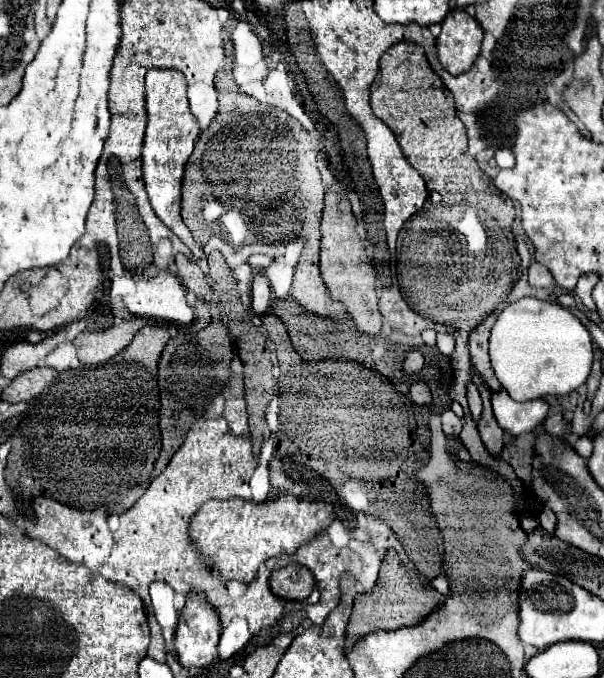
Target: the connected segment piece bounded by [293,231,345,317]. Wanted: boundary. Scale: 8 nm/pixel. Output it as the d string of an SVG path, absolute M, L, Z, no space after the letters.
M319 231L305 237L305 247L301 251L295 277L293 277L293 297L309 311L325 317L343 317L345 309L337 299L331 299L321 275L319 275Z

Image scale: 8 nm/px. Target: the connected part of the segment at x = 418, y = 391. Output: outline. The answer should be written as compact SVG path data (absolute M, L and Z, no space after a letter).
M415 381L411 383L411 399L417 403L417 405L423 405L423 407L431 407L433 405L433 397L431 397L431 391L429 387L423 383L423 381Z

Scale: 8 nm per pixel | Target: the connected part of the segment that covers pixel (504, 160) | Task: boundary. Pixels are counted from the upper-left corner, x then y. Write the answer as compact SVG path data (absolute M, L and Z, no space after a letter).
M497 145L497 149L495 149L495 161L497 161L497 165L499 165L501 169L513 167L513 165L515 165L513 151L511 151L509 147L505 147L505 145Z

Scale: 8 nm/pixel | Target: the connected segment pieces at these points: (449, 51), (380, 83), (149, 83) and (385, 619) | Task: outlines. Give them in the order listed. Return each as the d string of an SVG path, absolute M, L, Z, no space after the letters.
M453 9L445 17L443 31L437 37L439 61L453 75L469 71L481 51L481 39L481 25L463 9Z
M401 41L381 57L379 75L371 85L371 107L395 133L405 159L425 179L429 193L437 191L437 201L431 199L427 209L401 229L405 231L397 241L401 295L415 313L453 325L459 335L471 335L473 327L503 307L519 279L521 257L511 233L513 201L491 187L491 177L479 169L475 157L465 155L465 125L455 119L453 95L431 71L421 45Z
M151 69L145 76L145 100L147 121L145 143L143 143L143 181L149 193L151 207L157 217L191 249L191 253L201 259L203 247L193 239L187 225L179 213L181 201L181 179L183 165L193 153L195 139L199 135L199 121L189 109L187 101L187 81L185 75L177 69Z
M389 549L375 587L369 593L359 593L355 597L351 625L347 627L347 639L353 643L359 637L365 637L377 629L401 629L417 625L425 615L429 615L437 605L441 605L441 593L427 589L415 571L409 571L395 549Z

